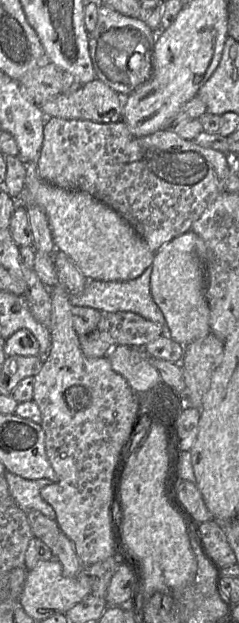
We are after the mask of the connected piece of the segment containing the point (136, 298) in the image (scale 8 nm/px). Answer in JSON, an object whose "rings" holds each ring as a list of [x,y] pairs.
{"rings":[[[151,265],[137,278],[128,281],[88,280],[84,289],[78,294],[69,294],[72,306],[82,306],[97,309],[101,312],[133,312],[143,318],[161,325],[167,334],[167,323],[163,313],[151,295],[152,267]]]}

